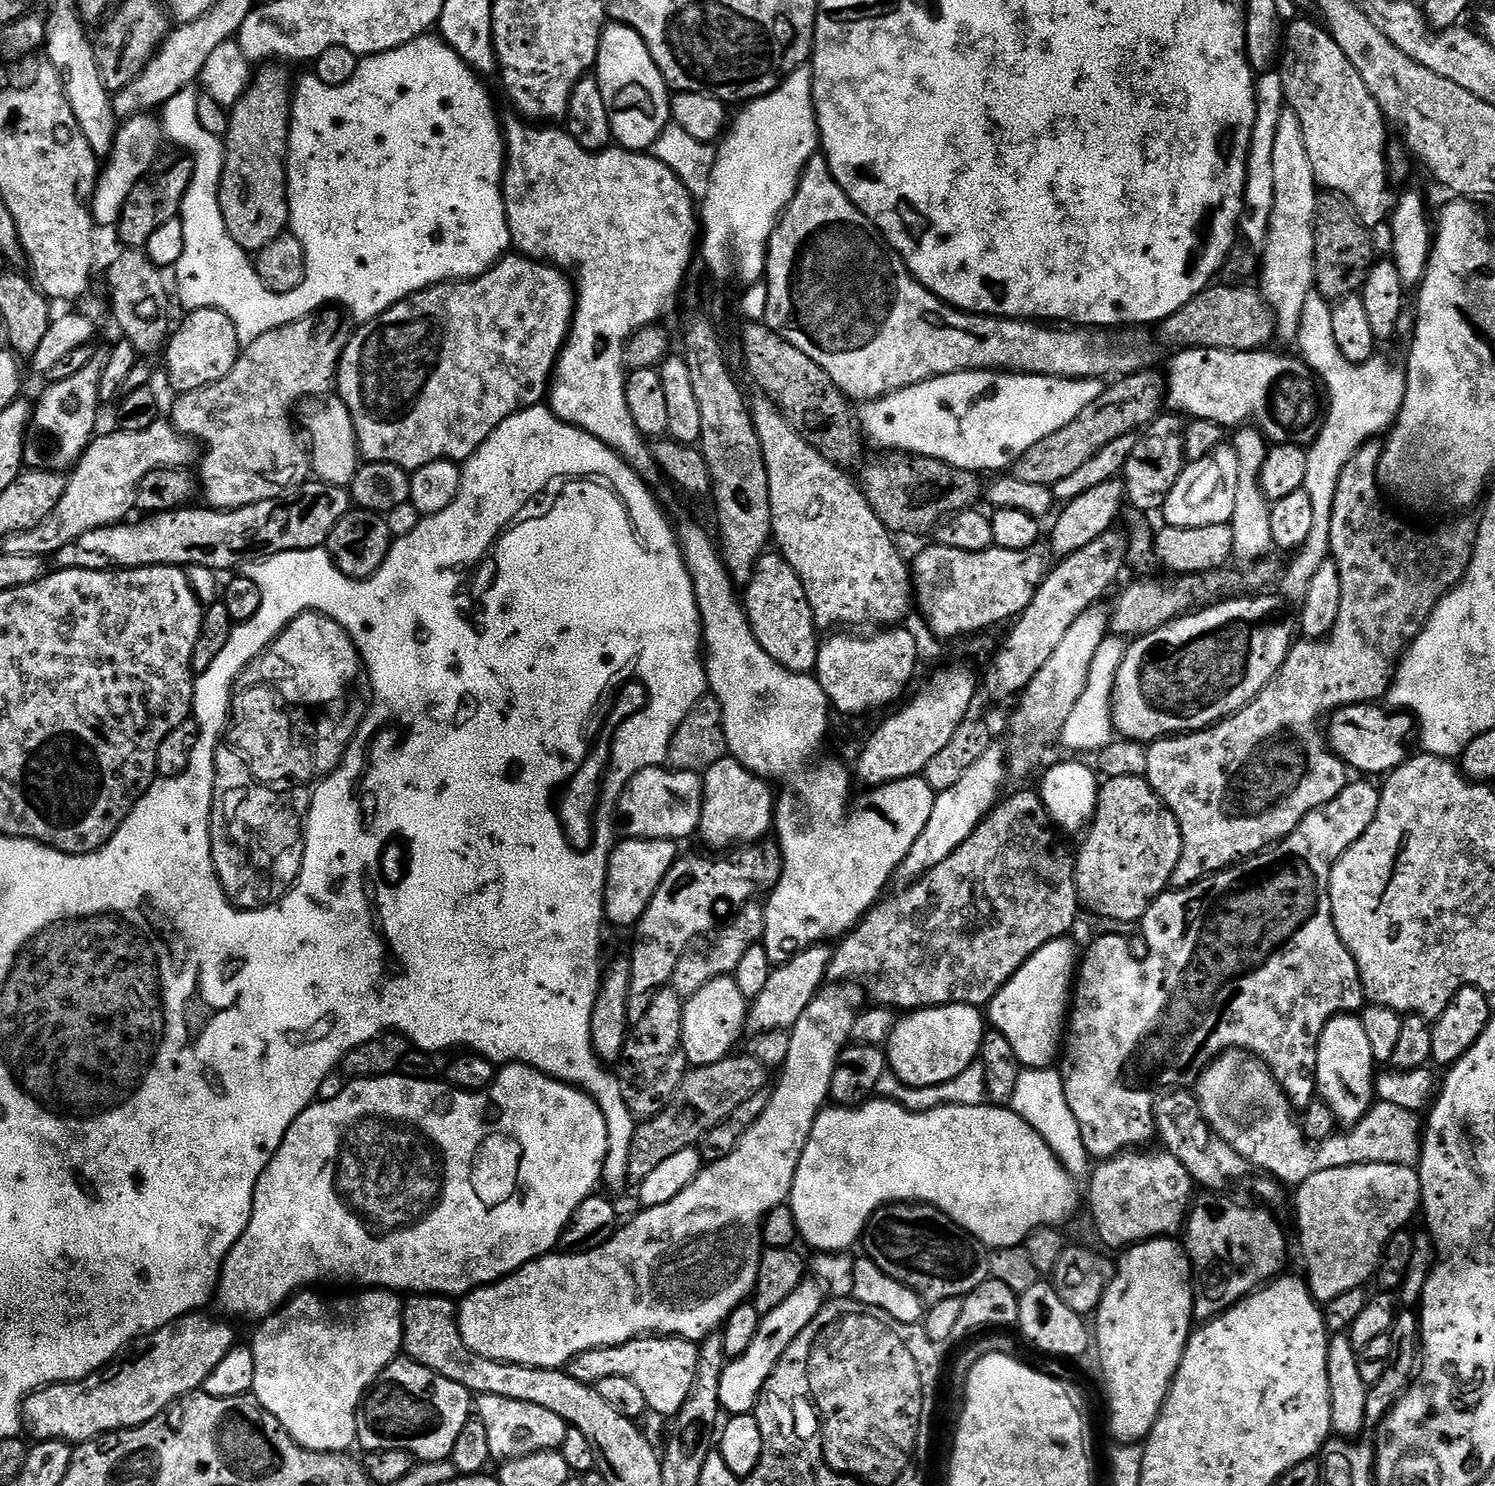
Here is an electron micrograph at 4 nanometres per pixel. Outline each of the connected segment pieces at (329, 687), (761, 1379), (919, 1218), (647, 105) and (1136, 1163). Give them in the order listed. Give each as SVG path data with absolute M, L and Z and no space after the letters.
M303 612L284 628L282 634L273 641L268 660L264 662L264 677L258 674L258 664L251 663L248 678L245 672L238 676L234 690L239 693L262 683L273 683L280 675L282 667L287 670L298 690L298 698L306 708L329 707L341 703L346 698L350 684L362 670L360 653L348 638L346 632L338 630L334 624L325 619L325 615L316 612Z
M806 1278L800 1283L798 1290L794 1290L794 1294L790 1294L790 1298L782 1302L782 1306L761 1315L754 1342L750 1342L750 1346L741 1356L729 1359L724 1367L721 1376L720 1407L725 1413L742 1416L755 1409L756 1401L760 1399L770 1374L780 1365L782 1354L786 1354L790 1342L794 1342L794 1338L798 1338L798 1334L802 1334L802 1330L806 1330L806 1326L814 1322L825 1303L825 1289L815 1279Z
M889 1204L887 1208L880 1208L868 1220L868 1227L864 1229L862 1237L862 1248L866 1251L867 1259L882 1269L886 1274L890 1274L890 1278L894 1278L898 1282L902 1282L902 1286L910 1286L910 1290L914 1290L920 1295L921 1300L929 1305L936 1304L939 1300L946 1298L963 1298L969 1296L974 1290L978 1290L978 1286L982 1286L982 1282L986 1282L990 1278L988 1270L989 1249L978 1238L974 1238L962 1226L958 1226L945 1214L942 1210L938 1210L929 1204Z
M609 23L600 36L598 58L594 75L606 98L606 114L610 114L612 139L630 152L651 149L653 142L662 134L672 115L670 85L656 64L656 57L646 42L630 26Z
M1125 1150L1118 1156L1097 1163L1091 1169L1092 1181L1088 1184L1088 1192L1086 1188L1086 1208L1088 1204L1092 1211L1092 1224L1096 1227L1101 1242L1108 1248L1124 1250L1134 1244L1143 1244L1145 1240L1175 1237L1187 1221L1194 1199L1194 1182L1186 1166L1182 1166L1182 1162L1178 1162L1178 1158L1174 1158L1169 1152L1148 1151L1152 1150Z

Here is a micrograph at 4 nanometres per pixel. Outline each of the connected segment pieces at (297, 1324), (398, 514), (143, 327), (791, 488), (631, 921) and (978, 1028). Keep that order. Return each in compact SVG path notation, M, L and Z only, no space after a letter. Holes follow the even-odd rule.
M368 1288L367 1290L356 1290L353 1296L319 1296L316 1290L301 1290L281 1306L277 1312L272 1313L267 1320L259 1325L256 1337L250 1341L250 1347L254 1354L254 1386L252 1392L266 1411L274 1414L278 1422L304 1448L315 1452L348 1452L351 1444L357 1443L356 1439L356 1411L360 1408L360 1402L365 1392L376 1383L376 1379L390 1366L393 1360L401 1355L404 1347L404 1300L397 1293L382 1288Z
M411 501L398 506L388 514L387 519L381 513L353 507L340 519L338 526L334 526L326 547L339 572L351 580L367 580L369 576L375 576L382 562L386 562L386 554L392 548L394 537L410 534L421 519L420 512ZM384 520L388 520L388 524Z
M124 250L121 251L121 256L113 262L108 268L108 288L112 291L112 316L116 319L116 324L120 327L120 336L123 339L129 340L129 342L136 347L137 353L143 354L145 357L155 357L155 352L159 353L161 349L167 345L168 338L170 335L170 324L168 328L168 292L164 289L164 280L162 277L161 269L154 267L154 265L148 261L148 255L142 250Z
M758 396L750 404L753 423L761 440L766 470L768 470L768 480L770 486L770 508L771 508L771 526L772 540L779 555L787 562L790 567L799 574L799 580L806 590L808 605L812 608L812 616L816 620L817 629L832 628L835 624L876 624L872 626L896 626L908 616L908 611L914 608L914 581L911 577L911 569L907 559L904 560L899 548L896 546L893 533L885 526L884 523L874 514L873 508L866 499L863 489L859 483L845 469L833 463L832 460L825 458L824 453L814 447L804 436L798 434L781 413L779 408L771 399L765 396Z
M621 839L608 856L606 886L604 887L604 918L616 928L635 929L636 924L646 914L650 898L658 894L658 886L670 874L678 859L677 841L674 840L629 840Z
M945 1004L943 1008L917 1008L897 1019L886 1052L895 1063L896 1060L900 1064L909 1063L908 1069L902 1073L908 1086L932 1087L957 1078L978 1060L985 1031L986 1016L979 1007Z

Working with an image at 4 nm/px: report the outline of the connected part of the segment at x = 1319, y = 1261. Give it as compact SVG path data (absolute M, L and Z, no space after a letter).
M1355 1164L1334 1170L1322 1170L1295 1189L1296 1228L1300 1231L1300 1252L1308 1267L1306 1283L1313 1300L1321 1305L1330 1303L1346 1290L1365 1287L1371 1276L1377 1275L1382 1263L1384 1247L1396 1232L1407 1229L1412 1215L1422 1208L1420 1174L1415 1167L1397 1164Z

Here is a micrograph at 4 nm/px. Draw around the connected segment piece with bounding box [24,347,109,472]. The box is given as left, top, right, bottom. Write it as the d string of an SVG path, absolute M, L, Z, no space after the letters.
M100 348L88 364L77 372L69 374L65 380L52 384L35 401L32 420L28 424L28 433L24 439L24 462L29 469L37 468L47 472L59 472L75 468L88 445L97 435L96 419L100 416L100 379L102 370L106 370L109 349Z

